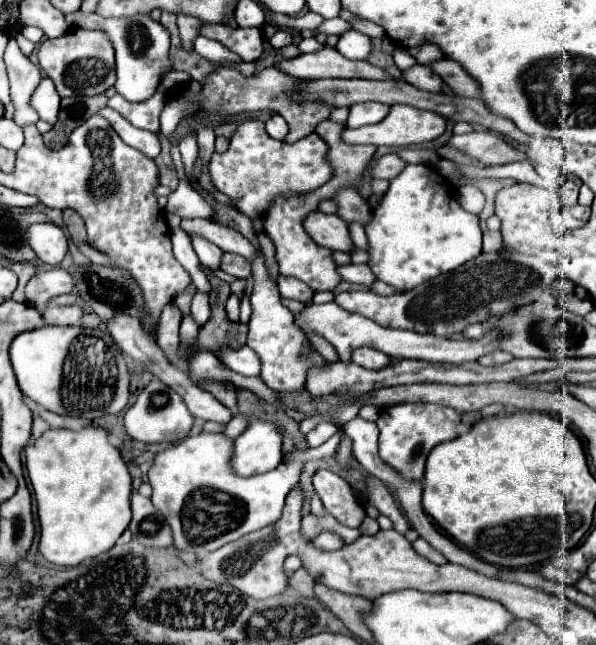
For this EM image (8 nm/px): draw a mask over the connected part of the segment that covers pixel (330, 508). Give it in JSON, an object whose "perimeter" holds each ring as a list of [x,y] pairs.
{"perimeter":[[[321,469],[313,475],[313,487],[321,497],[325,511],[333,515],[341,525],[345,527],[361,525],[365,509],[357,503],[351,485],[343,477],[335,475],[333,471]]]}

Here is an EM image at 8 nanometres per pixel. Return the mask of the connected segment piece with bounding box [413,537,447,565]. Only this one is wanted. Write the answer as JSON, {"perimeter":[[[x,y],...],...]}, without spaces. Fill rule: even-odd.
{"perimeter":[[[421,537],[413,543],[413,549],[415,549],[421,557],[425,557],[427,561],[433,561],[433,563],[437,563],[437,565],[445,565],[445,563],[447,563],[447,559],[445,559],[439,551],[435,551],[435,549],[433,549],[425,539],[421,539]]]}

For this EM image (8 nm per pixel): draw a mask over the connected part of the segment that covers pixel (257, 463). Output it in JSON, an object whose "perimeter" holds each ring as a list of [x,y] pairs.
{"perimeter":[[[251,421],[235,439],[233,469],[243,477],[271,471],[283,459],[283,431],[273,421]]]}

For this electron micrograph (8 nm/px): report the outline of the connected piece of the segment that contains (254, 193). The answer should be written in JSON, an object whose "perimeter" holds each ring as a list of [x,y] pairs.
{"perimeter":[[[248,120],[238,126],[231,137],[229,149],[211,157],[209,173],[215,187],[221,193],[229,195],[241,213],[255,219],[267,211],[277,195],[309,193],[327,183],[331,177],[331,167],[325,161],[325,143],[317,133],[311,133],[301,141],[289,145],[271,139],[263,122]]]}

